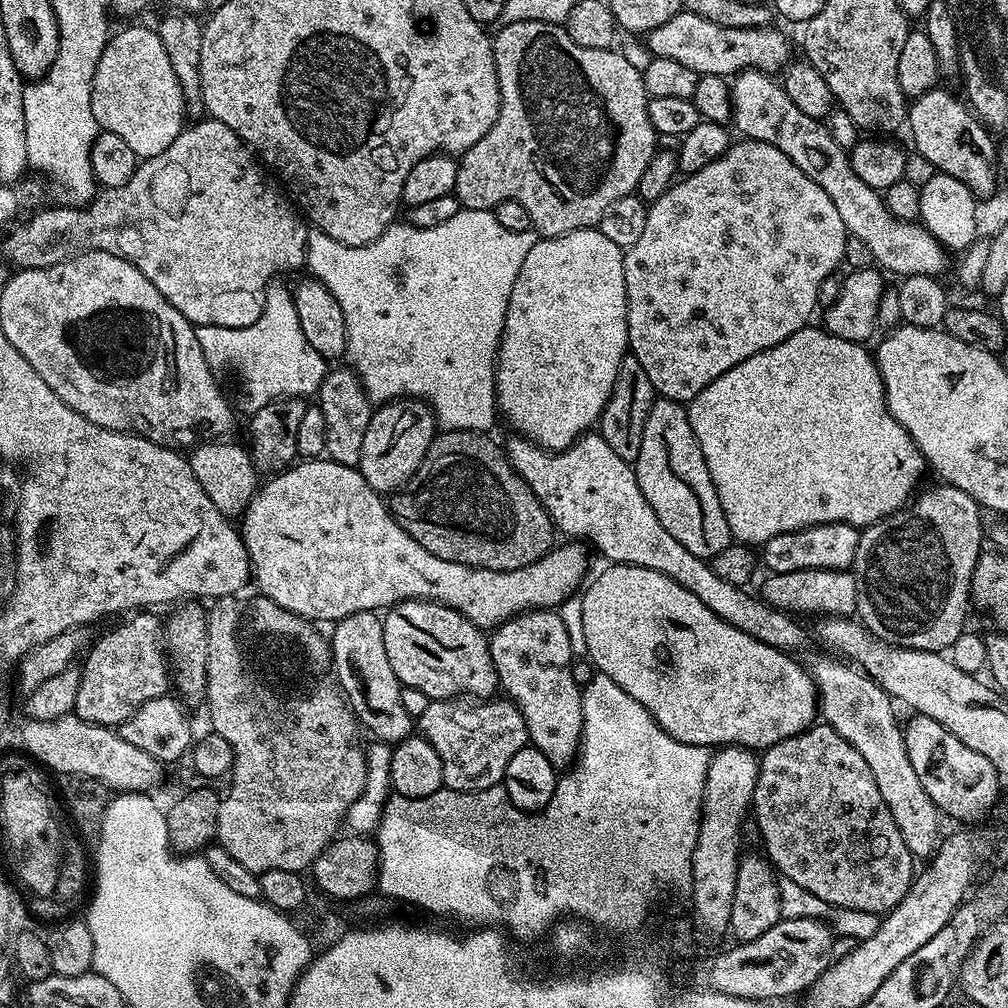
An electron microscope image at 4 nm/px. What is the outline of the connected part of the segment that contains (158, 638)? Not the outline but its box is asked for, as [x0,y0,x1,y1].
[75,610,170,726]

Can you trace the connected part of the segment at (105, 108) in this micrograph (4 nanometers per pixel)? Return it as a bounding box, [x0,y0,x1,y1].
[91,26,187,159]

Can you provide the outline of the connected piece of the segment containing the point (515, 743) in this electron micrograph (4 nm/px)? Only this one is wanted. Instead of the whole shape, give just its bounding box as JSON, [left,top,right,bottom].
[418,698,529,792]

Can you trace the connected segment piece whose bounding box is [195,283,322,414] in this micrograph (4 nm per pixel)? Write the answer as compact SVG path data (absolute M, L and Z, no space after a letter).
M273 283L263 293L264 309L258 312L254 326L245 328L223 328L222 326L195 325L198 346L202 346L204 357L213 366L219 364L233 364L236 372L240 375L240 388L244 393L240 396L240 404L248 414L253 414L260 407L266 406L272 401L283 400L285 397L315 397L318 392L318 385L322 379L321 373L316 373L316 367L322 364L322 358L310 342L302 334L302 326L298 326L298 310L294 310L291 291L282 285Z

